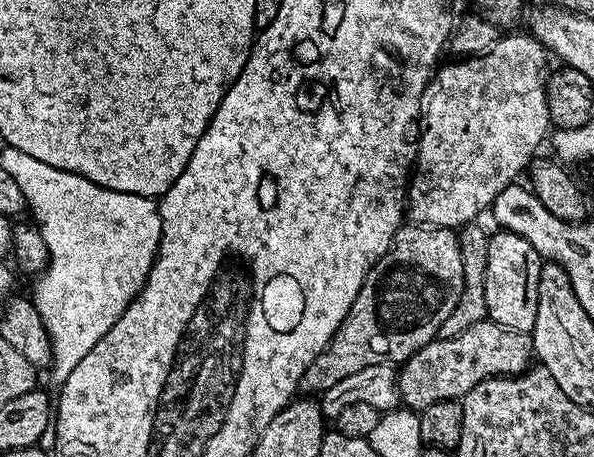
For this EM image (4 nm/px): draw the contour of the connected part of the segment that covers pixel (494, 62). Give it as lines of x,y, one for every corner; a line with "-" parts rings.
510,32
494,43
485,52
473,55
478,62
478,138
448,138
434,132
432,142
418,142
416,165
420,174
412,174
408,182
408,214
415,223
431,228
461,228
473,223
477,214
491,209
496,196
505,186
511,185
518,173
529,167
539,153
538,145
547,141
552,130
548,100
546,99
546,78
542,65
548,59
548,51
537,38
529,33

